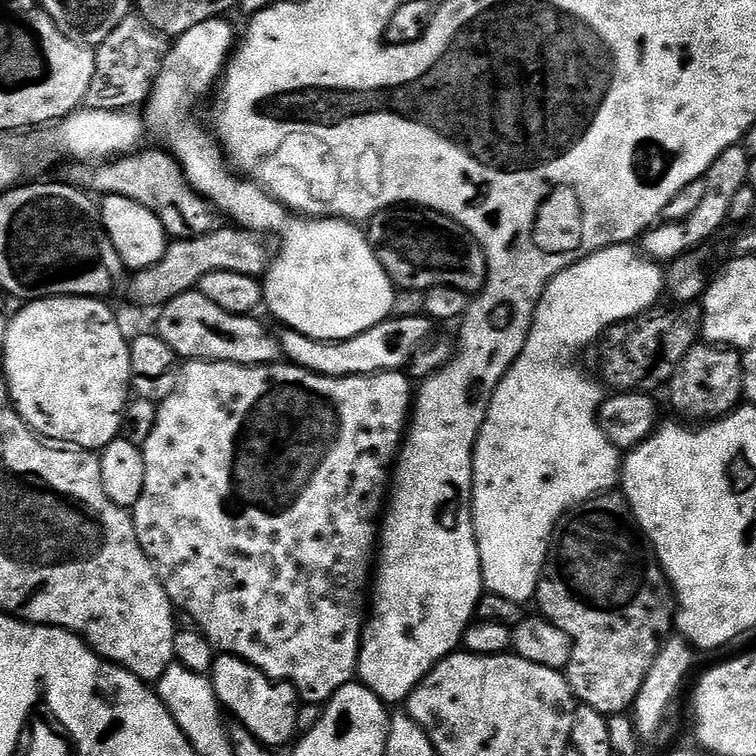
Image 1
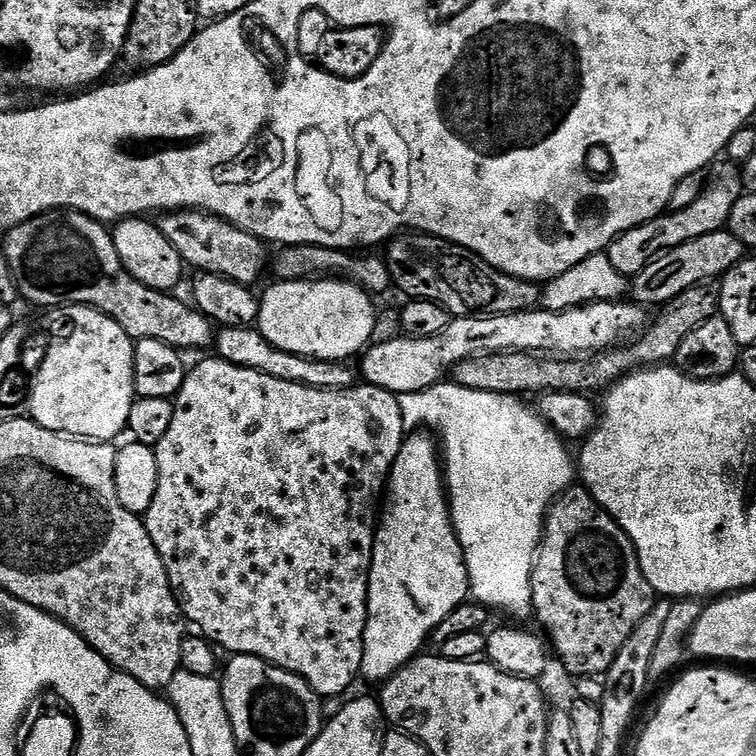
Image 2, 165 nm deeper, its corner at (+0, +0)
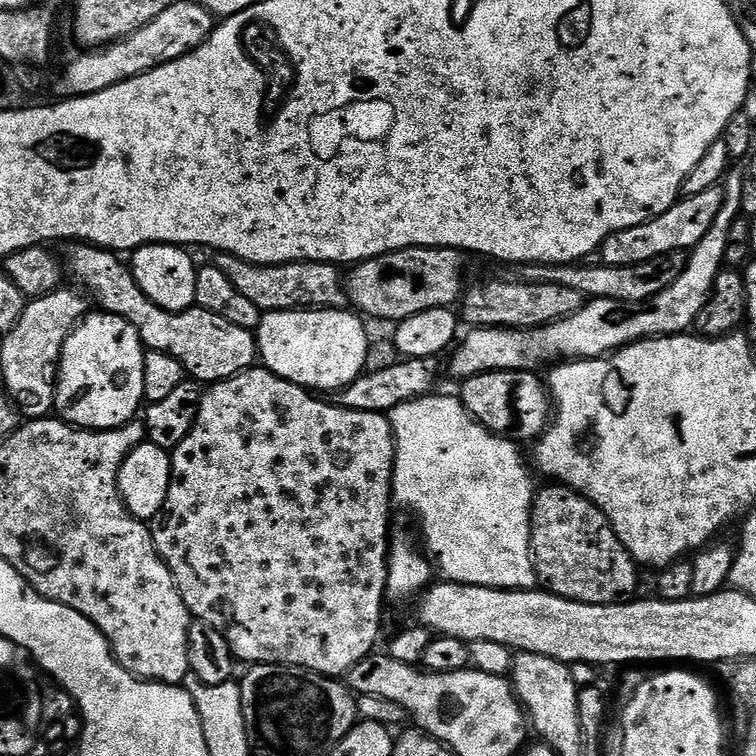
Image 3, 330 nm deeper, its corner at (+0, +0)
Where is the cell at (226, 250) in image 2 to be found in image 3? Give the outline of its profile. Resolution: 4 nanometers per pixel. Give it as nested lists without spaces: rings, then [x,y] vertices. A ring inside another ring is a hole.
[[[220,254],[215,257],[214,263],[244,297],[250,298],[250,302],[260,308],[261,313],[338,308],[346,296],[341,269],[327,262],[310,260],[295,264],[251,264],[237,256]]]

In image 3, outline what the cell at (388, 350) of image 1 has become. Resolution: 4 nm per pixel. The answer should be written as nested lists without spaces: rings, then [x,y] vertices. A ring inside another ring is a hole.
[[[729,171],[722,184],[724,201],[722,210],[718,210],[718,218],[714,218],[710,230],[706,230],[700,243],[691,249],[688,265],[682,274],[678,274],[678,278],[674,278],[674,283],[666,286],[662,294],[654,294],[654,298],[646,298],[642,302],[618,302],[610,298],[588,300],[578,314],[553,324],[543,324],[541,328],[473,327],[472,333],[465,340],[463,337],[451,353],[453,378],[456,382],[463,382],[475,380],[483,372],[523,372],[539,369],[539,364],[599,360],[640,340],[687,333],[695,325],[698,314],[702,314],[702,306],[706,306],[714,290],[714,282],[725,267],[724,255],[728,249],[730,226],[734,226],[744,204],[744,184],[746,176],[743,171]]]

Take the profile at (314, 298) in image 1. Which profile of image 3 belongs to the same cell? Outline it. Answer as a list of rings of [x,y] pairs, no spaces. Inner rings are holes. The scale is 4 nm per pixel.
[[[338,307],[263,313],[259,326],[254,330],[258,356],[263,367],[283,380],[289,380],[292,384],[299,384],[301,388],[315,390],[320,394],[335,394],[346,385],[353,384],[365,371],[364,363],[370,336],[364,329],[365,321],[355,311],[344,311],[343,307]]]

